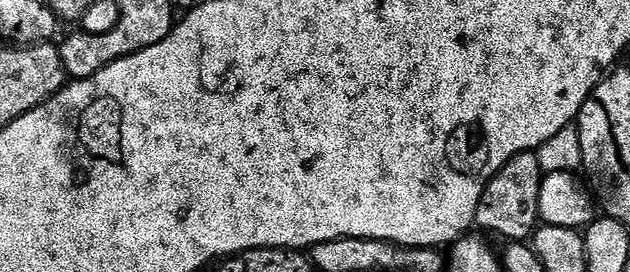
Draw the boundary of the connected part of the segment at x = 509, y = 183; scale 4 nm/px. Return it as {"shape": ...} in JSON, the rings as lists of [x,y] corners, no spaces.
{"shape":[[[536,153],[516,154],[487,184],[479,200],[476,225],[486,230],[484,233],[498,234],[510,243],[524,243],[532,239],[533,231],[539,225],[539,194],[543,173]]]}

